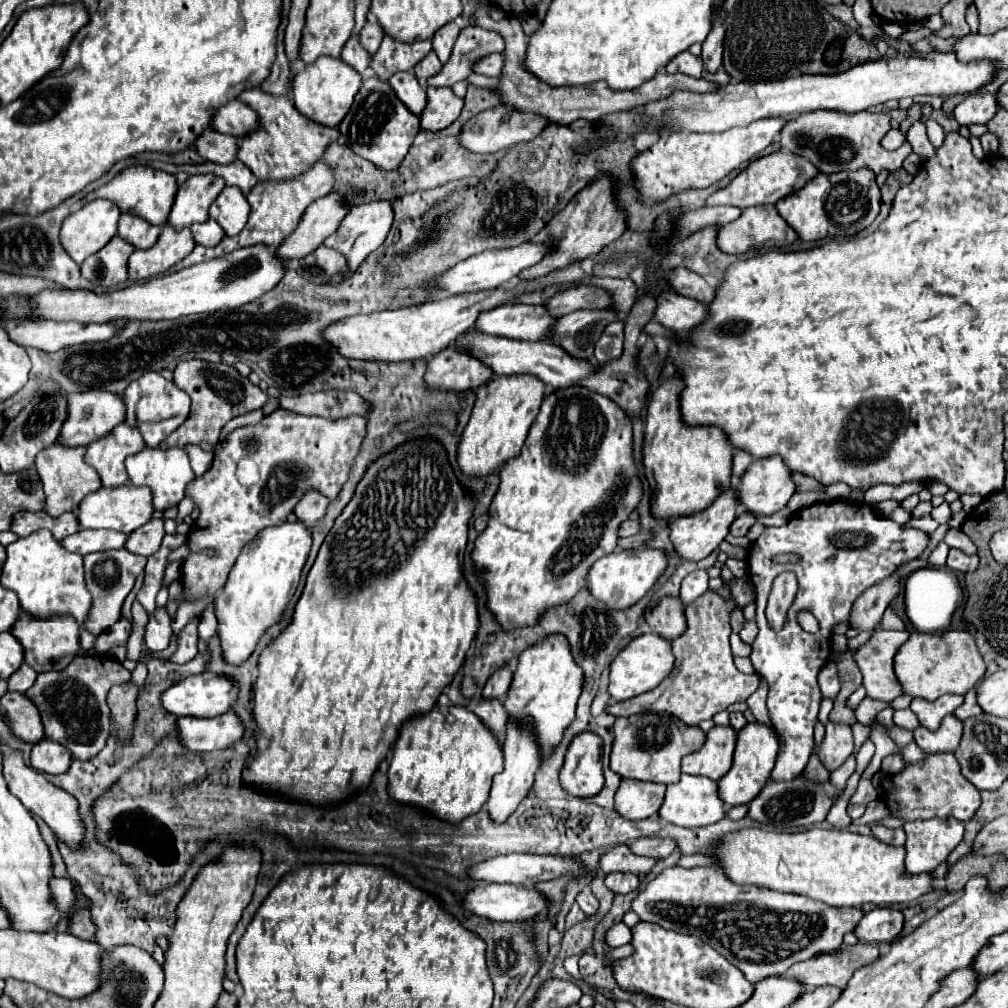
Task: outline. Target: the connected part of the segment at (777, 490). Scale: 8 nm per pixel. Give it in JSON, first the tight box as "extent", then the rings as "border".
{"extent":[736,456,794,516],"border":[[[780,456],[752,460],[736,486],[738,504],[756,516],[782,510],[792,494],[794,482]]]}

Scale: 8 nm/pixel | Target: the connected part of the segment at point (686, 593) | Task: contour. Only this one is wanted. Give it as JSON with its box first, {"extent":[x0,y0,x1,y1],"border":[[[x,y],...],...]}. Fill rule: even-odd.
{"extent":[680,570,708,606],"border":[[[694,570],[682,580],[682,590],[680,590],[680,600],[688,606],[696,598],[700,598],[708,590],[708,574],[706,570]]]}

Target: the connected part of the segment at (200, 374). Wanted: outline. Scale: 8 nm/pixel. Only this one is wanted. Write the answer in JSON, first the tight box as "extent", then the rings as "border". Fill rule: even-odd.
{"extent":[160,360,268,452],"border":[[[188,360],[180,362],[174,370],[176,384],[192,398],[192,410],[186,422],[176,428],[162,444],[160,448],[184,448],[188,444],[200,446],[206,452],[214,452],[214,446],[218,442],[222,426],[242,414],[248,414],[252,410],[264,408],[268,402],[268,394],[262,392],[258,386],[254,386],[248,378],[240,376],[234,366],[228,366],[224,362],[210,364],[204,360]]]}

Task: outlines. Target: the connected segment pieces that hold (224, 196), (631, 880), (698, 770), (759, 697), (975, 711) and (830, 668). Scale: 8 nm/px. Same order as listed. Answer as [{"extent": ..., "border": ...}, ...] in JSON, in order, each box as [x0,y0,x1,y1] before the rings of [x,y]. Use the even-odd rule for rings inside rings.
[{"extent":[210,186,248,236],"border":[[[226,186],[210,206],[210,218],[224,228],[226,236],[236,236],[248,220],[246,196],[236,186]]]},{"extent":[604,872,640,894],"border":[[[612,872],[604,878],[604,884],[614,892],[614,894],[628,894],[634,892],[640,882],[636,874],[622,874],[622,872]]]},{"extent":[682,726,736,780],"border":[[[714,726],[706,734],[704,746],[698,752],[682,758],[682,772],[720,780],[732,766],[734,746],[736,746],[734,728],[732,726]]]},{"extent":[746,676,772,724],"border":[[[760,676],[760,686],[758,686],[758,690],[756,690],[746,702],[748,702],[748,708],[752,710],[752,714],[754,714],[754,718],[756,718],[758,722],[762,722],[762,724],[772,724],[772,722],[770,722],[770,714],[768,714],[768,710],[766,710],[766,694],[768,694],[768,686],[766,686],[766,680]]]},{"extent":[954,690,982,720],"border":[[[970,690],[964,694],[964,704],[954,710],[954,716],[960,720],[966,720],[970,716],[978,716],[980,712],[982,712],[982,708],[976,702],[976,690]]]},{"extent":[818,660,840,698],"border":[[[830,660],[818,674],[818,684],[820,684],[820,692],[826,698],[836,698],[840,692],[840,678],[838,678],[838,670],[836,664]]]}]

